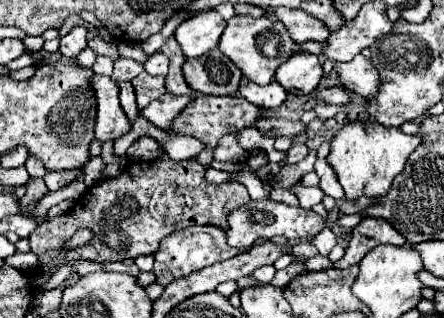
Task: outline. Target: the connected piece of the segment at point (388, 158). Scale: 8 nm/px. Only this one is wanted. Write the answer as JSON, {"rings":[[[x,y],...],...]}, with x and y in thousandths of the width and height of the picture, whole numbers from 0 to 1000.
{"rings":[[[786,384],[764,403],[745,440],[741,516],[759,541],[764,579],[777,597],[782,635],[800,635],[813,616],[854,623],[881,591],[894,547],[908,541],[921,484],[944,459],[944,434],[912,421],[903,403],[863,396],[854,384]]]}

